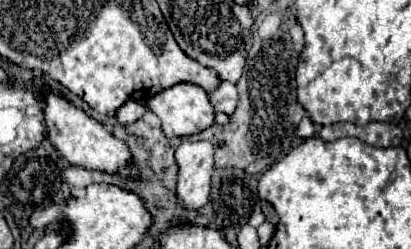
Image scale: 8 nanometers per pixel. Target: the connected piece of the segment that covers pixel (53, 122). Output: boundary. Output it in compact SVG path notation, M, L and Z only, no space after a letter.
M36 88L38 96L46 100L46 128L48 128L48 138L52 146L74 166L82 166L88 170L98 170L106 174L118 174L122 178L136 178L140 170L132 162L130 148L126 146L124 140L112 136L100 122L92 120L84 110L74 108L68 104L64 98L54 96L54 94L44 94L40 88Z

